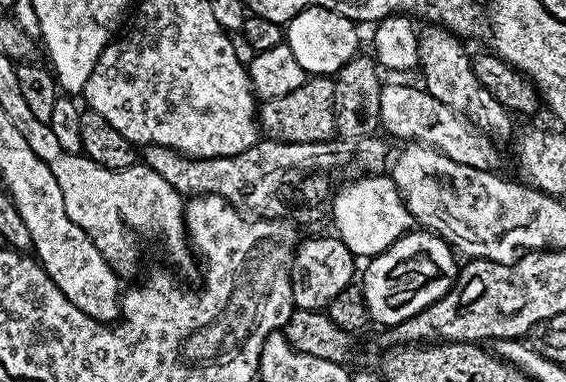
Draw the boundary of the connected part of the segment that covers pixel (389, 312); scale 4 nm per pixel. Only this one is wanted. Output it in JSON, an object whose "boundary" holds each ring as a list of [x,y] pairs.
{"boundary":[[[415,229],[409,235],[404,235],[401,239],[396,239],[377,259],[372,259],[368,263],[368,268],[363,268],[362,286],[368,314],[373,320],[384,323],[385,328],[396,327],[402,321],[414,317],[422,309],[434,305],[443,297],[452,286],[456,283],[458,274],[458,255],[453,248],[448,246],[445,239],[427,229]]]}

